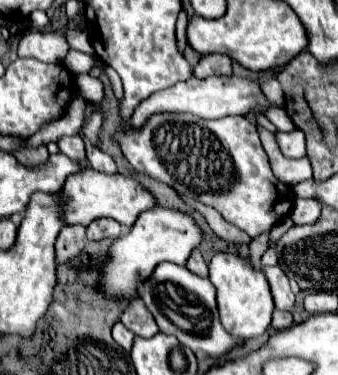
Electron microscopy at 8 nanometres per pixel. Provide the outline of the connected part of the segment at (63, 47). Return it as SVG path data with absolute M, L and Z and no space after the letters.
M64 26L64 30L56 30L56 32L30 30L20 38L16 54L18 54L18 58L34 56L34 58L46 60L46 62L64 62L68 50L70 50L66 32L68 32L68 26Z

